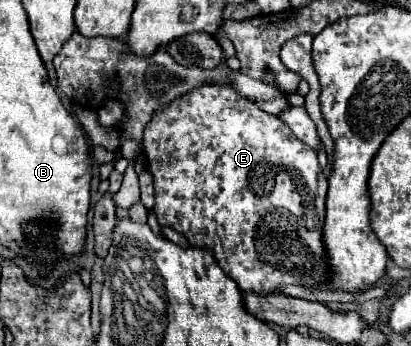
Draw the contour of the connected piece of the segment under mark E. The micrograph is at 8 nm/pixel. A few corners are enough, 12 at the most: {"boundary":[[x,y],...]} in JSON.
{"boundary":[[230,86],[144,130],[156,216],[244,294],[322,288],[328,178]]}

